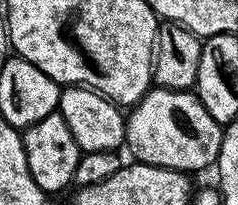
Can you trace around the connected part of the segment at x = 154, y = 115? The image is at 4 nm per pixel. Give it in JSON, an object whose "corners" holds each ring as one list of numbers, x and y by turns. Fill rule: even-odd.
{"corners":[[154,86,138,103,133,104,125,121,124,146,129,147,132,158,138,163,166,167,176,171,194,173,204,167,212,168,217,162,217,154,221,152,222,124,217,123,207,109,198,101,192,90,172,91,166,87]]}

